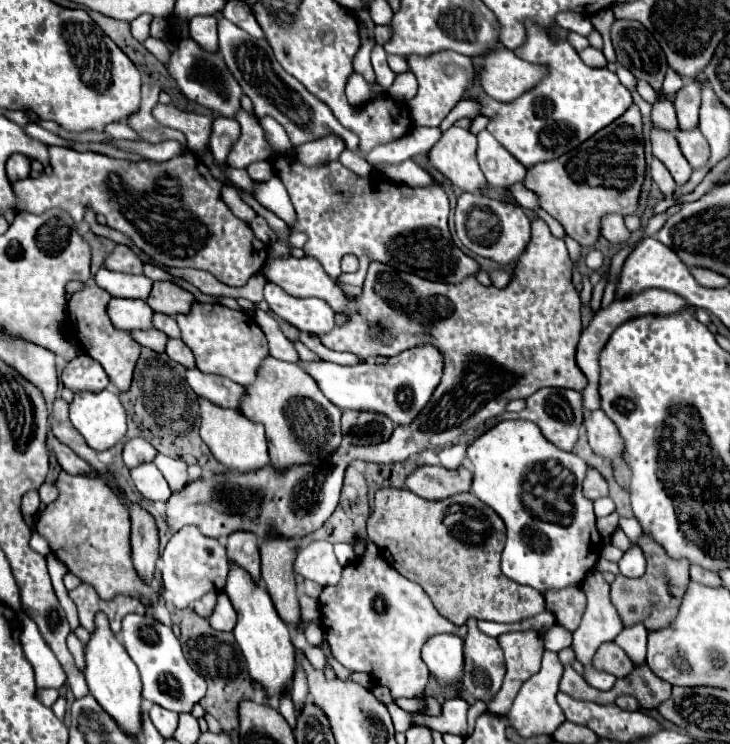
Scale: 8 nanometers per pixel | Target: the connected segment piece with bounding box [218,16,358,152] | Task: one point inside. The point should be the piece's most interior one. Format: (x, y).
(306, 118)

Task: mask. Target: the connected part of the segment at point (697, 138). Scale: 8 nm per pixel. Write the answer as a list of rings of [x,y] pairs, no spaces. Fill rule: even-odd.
[[[676,130],[674,132],[680,148],[682,148],[682,154],[686,156],[686,160],[690,162],[692,168],[702,168],[708,164],[710,160],[710,148],[704,140],[704,136],[694,130],[694,132],[682,132],[682,130]]]

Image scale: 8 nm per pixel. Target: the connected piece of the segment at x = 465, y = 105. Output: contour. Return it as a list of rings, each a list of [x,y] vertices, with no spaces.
[[[466,98],[466,100],[458,102],[458,104],[452,108],[452,112],[450,112],[450,114],[444,118],[444,122],[440,124],[440,130],[448,130],[456,120],[460,120],[460,118],[472,118],[472,114],[480,114],[480,108],[474,104],[472,98]]]

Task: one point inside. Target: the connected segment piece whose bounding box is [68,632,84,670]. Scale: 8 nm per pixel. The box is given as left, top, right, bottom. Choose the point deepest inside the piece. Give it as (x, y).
(74, 644)

